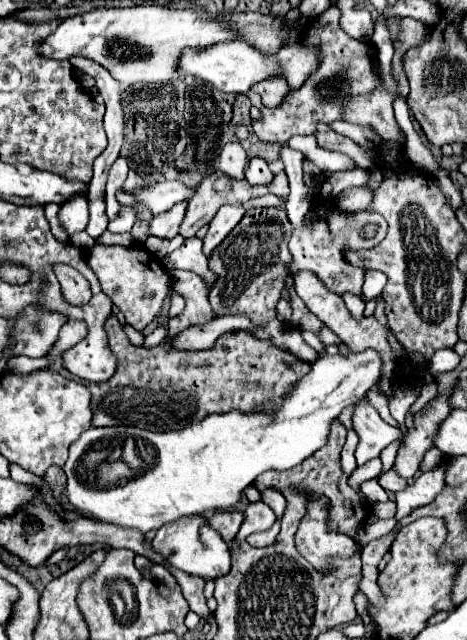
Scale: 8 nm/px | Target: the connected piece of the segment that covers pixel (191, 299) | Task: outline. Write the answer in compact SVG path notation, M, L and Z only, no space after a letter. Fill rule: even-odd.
M174 272L174 292L184 296L186 308L176 318L170 318L170 334L178 334L188 326L214 318L214 312L208 304L208 286L196 272Z

